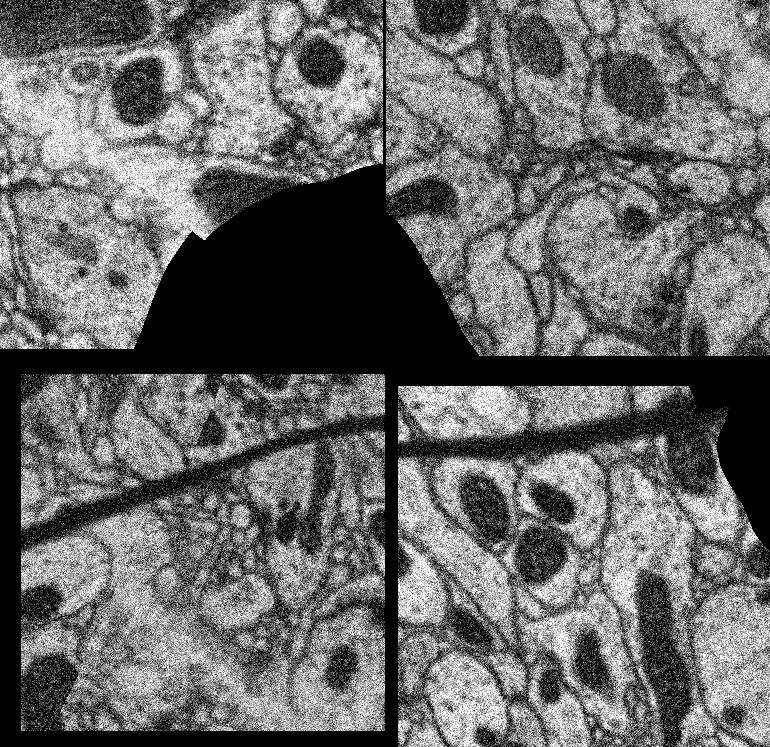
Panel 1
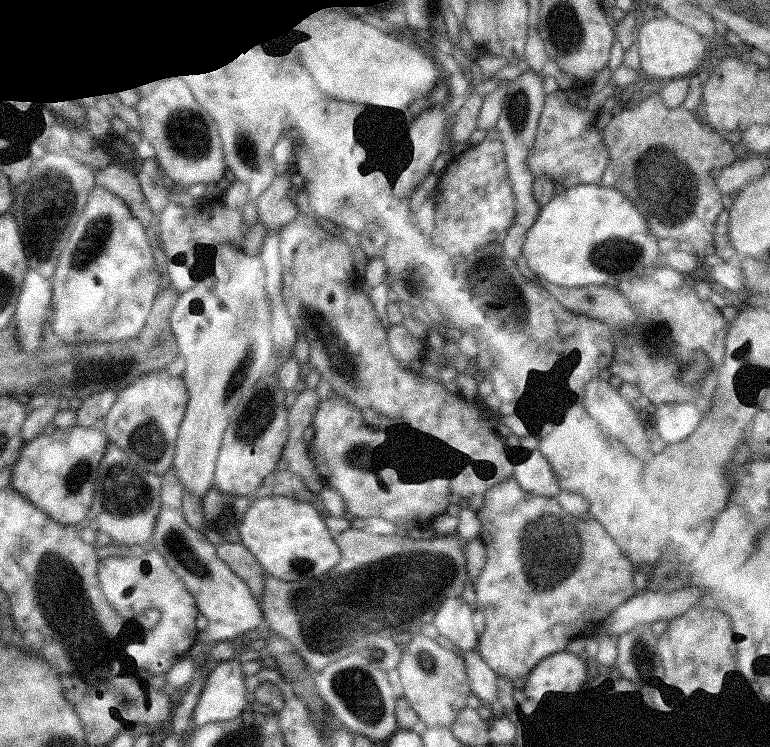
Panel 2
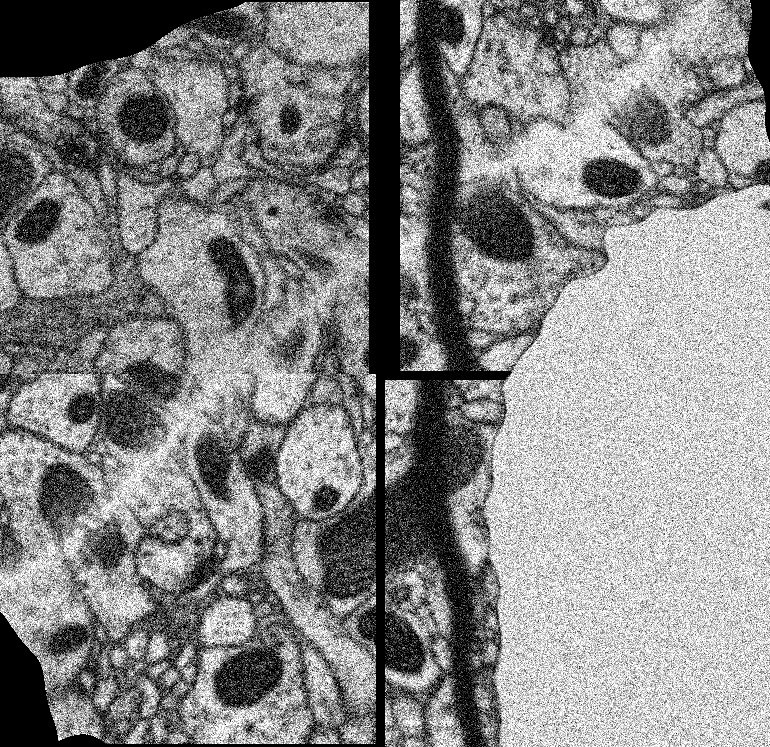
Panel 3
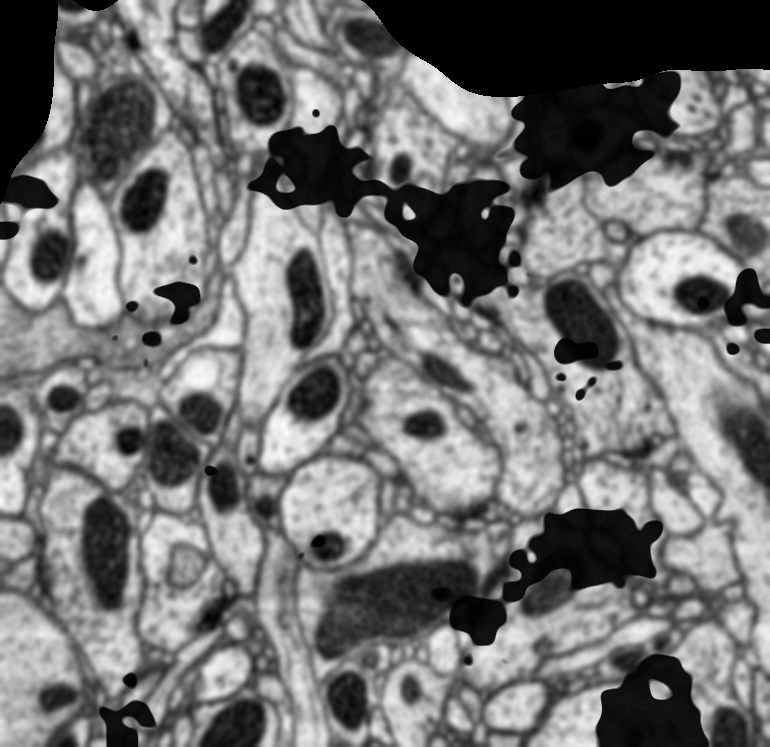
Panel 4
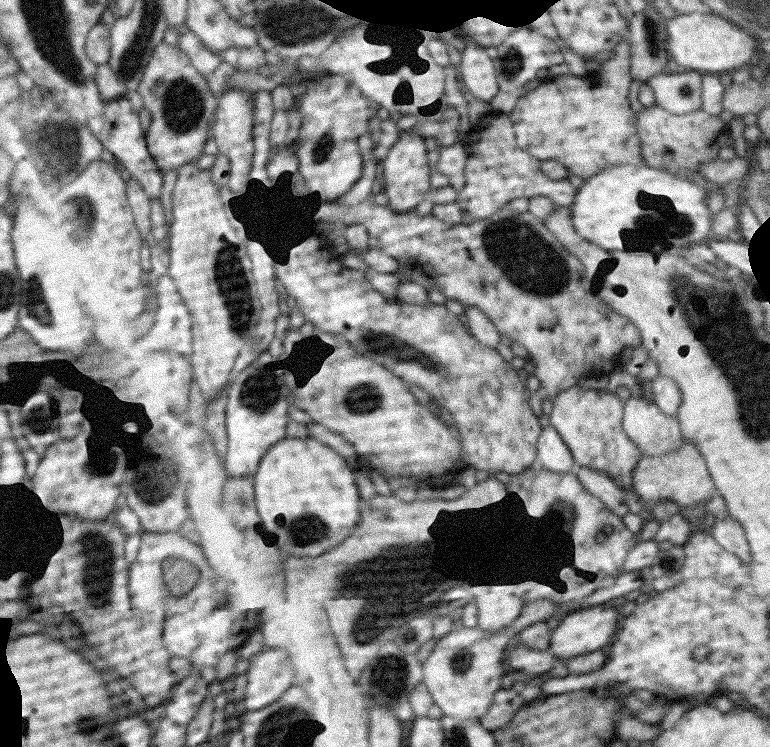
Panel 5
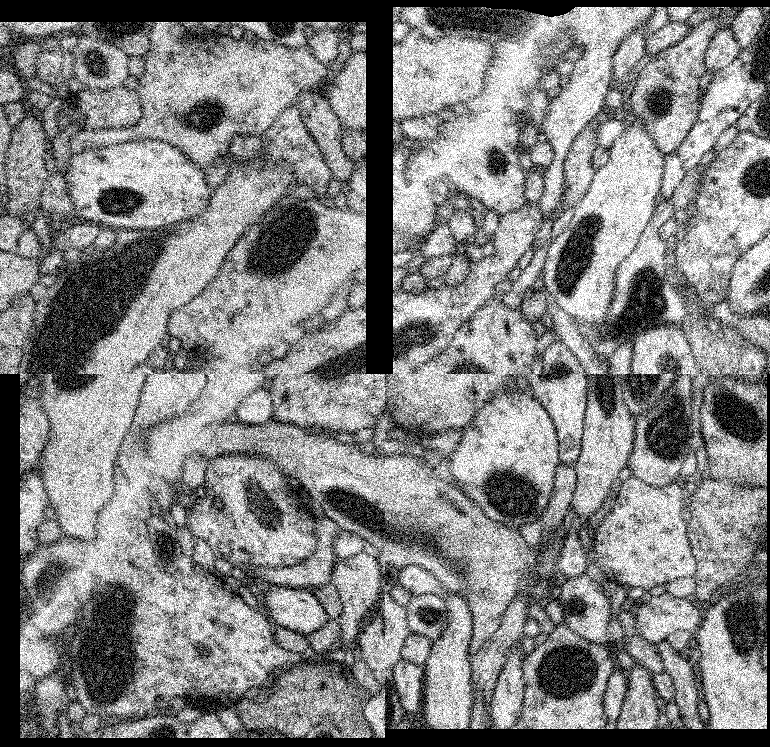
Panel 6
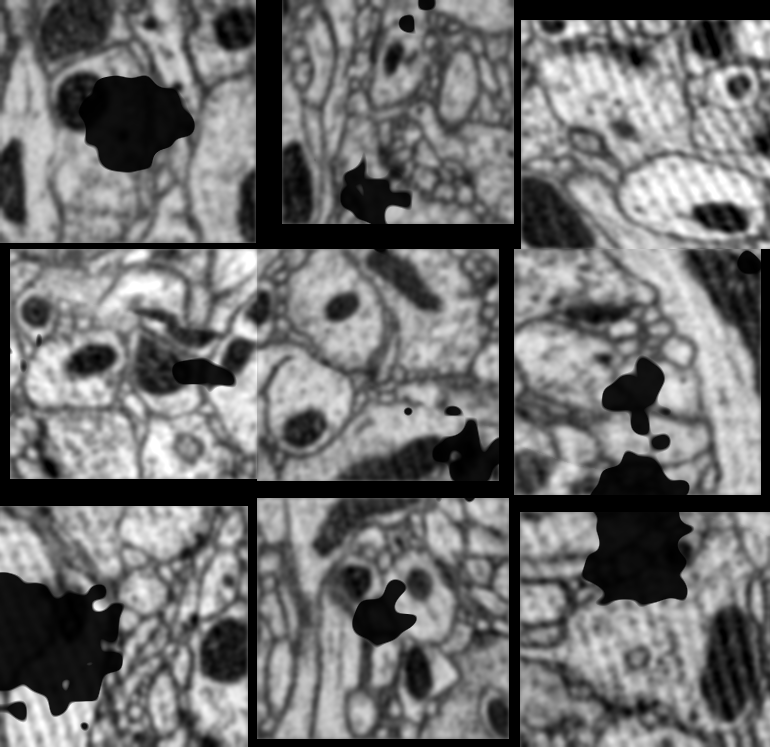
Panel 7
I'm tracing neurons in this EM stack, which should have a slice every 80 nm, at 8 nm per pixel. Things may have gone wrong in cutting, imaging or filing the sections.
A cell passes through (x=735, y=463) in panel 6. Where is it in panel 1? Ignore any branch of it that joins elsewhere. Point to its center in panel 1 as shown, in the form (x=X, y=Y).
(x=571, y=492)

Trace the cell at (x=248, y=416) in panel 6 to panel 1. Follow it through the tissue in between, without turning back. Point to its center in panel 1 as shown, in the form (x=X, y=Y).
(x=597, y=11)

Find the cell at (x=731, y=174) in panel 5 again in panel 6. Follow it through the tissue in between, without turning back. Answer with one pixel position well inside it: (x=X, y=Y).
(x=198, y=93)

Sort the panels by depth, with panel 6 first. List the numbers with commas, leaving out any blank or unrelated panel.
6, 7, 5, 4, 3, 2, 1

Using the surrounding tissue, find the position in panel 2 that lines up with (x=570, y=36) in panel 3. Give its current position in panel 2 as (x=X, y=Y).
(x=621, y=105)

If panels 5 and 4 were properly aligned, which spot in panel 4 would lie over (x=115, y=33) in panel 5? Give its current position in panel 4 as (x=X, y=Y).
(x=207, y=5)

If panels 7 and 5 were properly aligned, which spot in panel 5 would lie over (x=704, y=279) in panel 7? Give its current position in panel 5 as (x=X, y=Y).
(x=680, y=310)

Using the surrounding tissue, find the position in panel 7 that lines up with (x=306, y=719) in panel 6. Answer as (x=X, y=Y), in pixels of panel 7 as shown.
(x=533, y=714)

